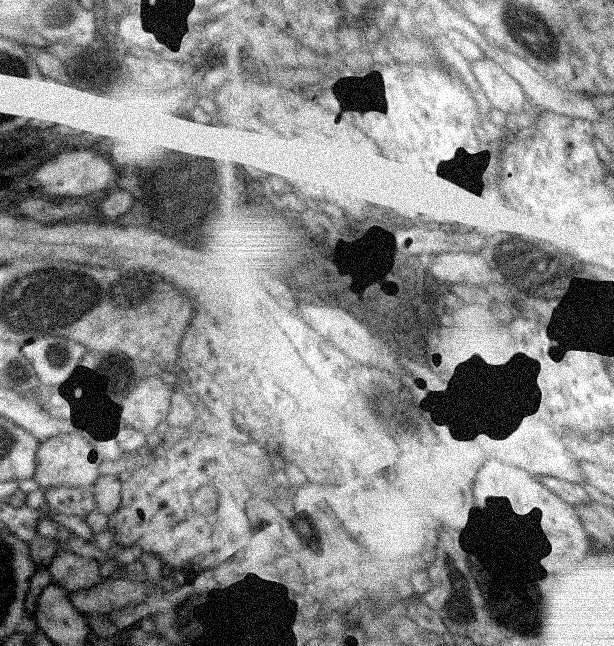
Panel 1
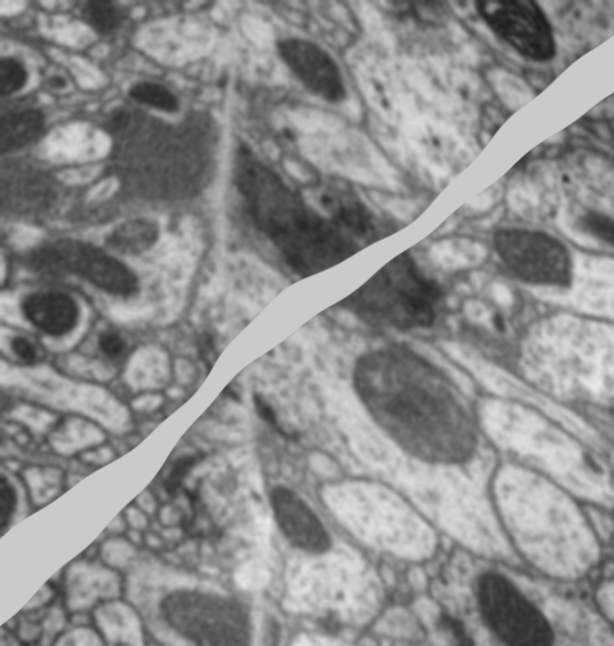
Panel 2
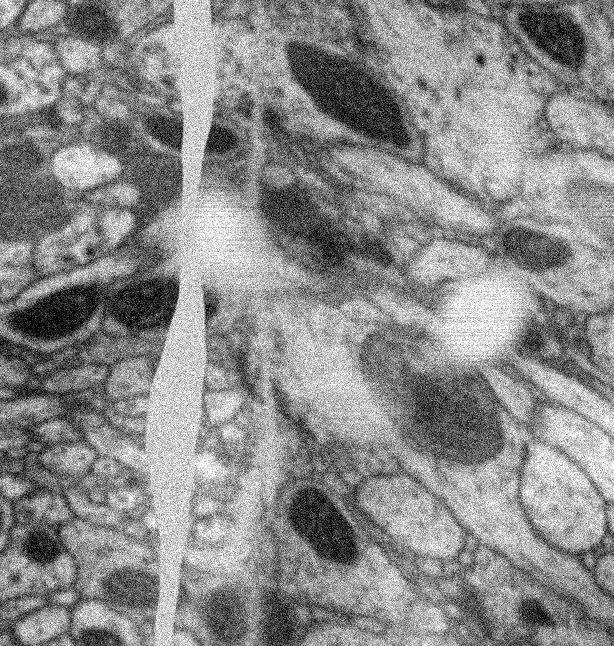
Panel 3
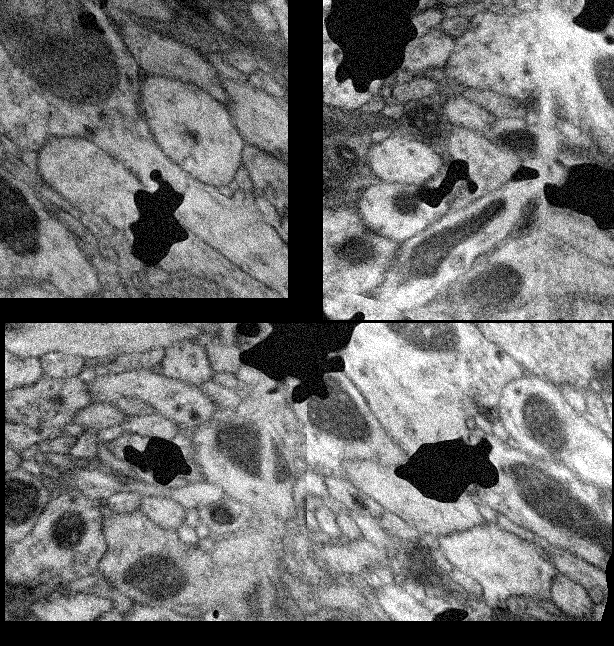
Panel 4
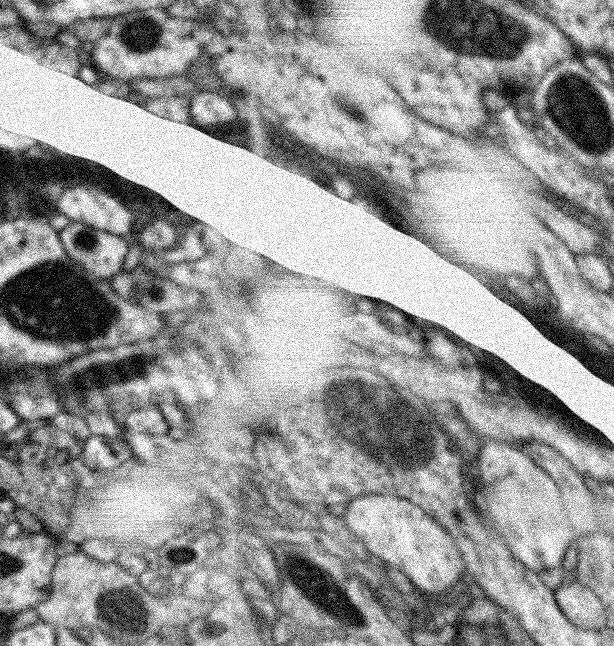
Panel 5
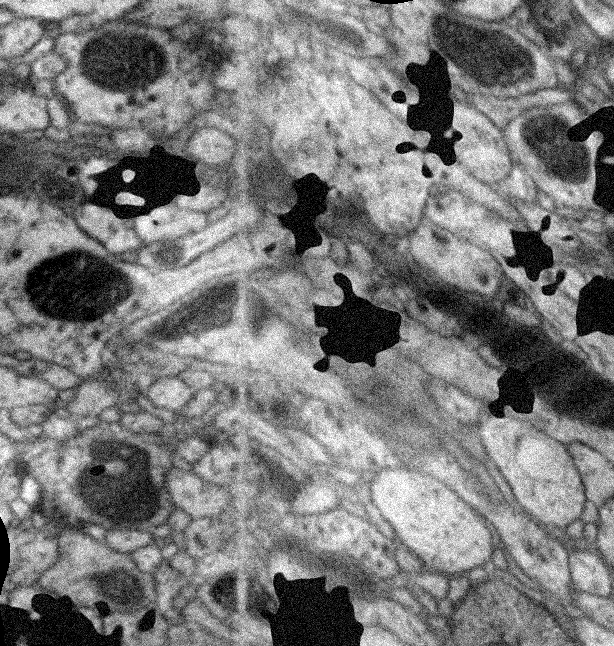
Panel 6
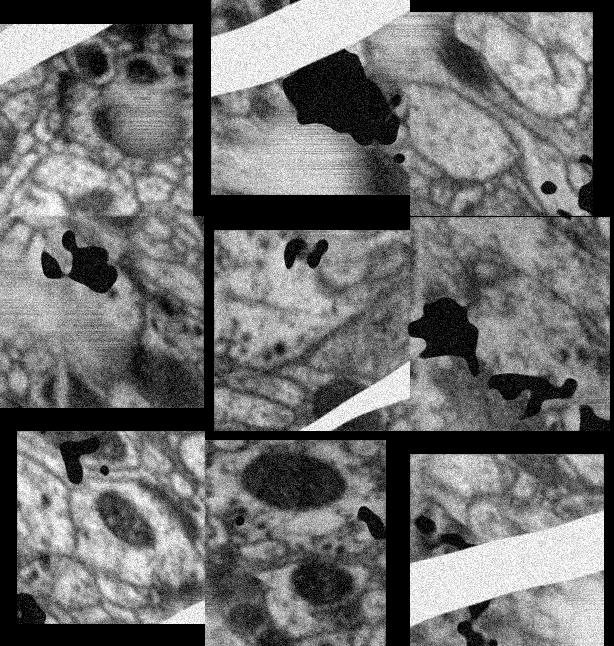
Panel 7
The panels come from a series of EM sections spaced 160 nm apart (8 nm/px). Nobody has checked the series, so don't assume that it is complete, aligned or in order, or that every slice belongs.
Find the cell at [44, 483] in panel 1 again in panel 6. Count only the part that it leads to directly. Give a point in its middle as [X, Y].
[195, 497]

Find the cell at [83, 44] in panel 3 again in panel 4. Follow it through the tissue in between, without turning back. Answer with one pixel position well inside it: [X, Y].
[415, 56]

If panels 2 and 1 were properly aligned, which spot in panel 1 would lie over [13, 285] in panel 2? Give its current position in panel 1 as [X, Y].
[14, 319]

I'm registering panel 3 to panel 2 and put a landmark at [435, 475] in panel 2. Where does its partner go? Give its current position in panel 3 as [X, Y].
[454, 465]

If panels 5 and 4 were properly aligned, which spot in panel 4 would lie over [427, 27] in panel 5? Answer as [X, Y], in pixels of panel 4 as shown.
[397, 328]

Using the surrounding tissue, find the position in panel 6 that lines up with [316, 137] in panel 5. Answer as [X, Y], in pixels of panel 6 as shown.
[304, 159]

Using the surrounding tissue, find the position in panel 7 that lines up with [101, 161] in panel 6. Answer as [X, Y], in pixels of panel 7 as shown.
[259, 569]

